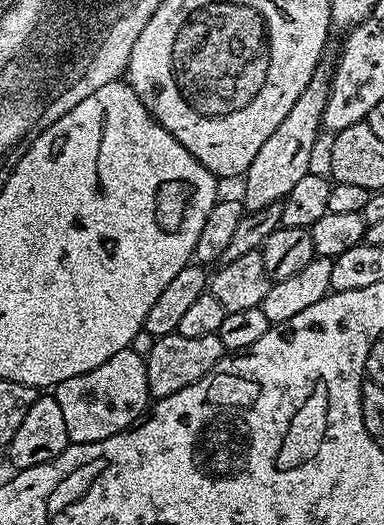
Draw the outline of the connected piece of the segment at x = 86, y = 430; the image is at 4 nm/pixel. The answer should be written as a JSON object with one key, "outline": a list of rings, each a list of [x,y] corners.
{"outline":[[[131,346],[123,348],[118,350],[118,354],[114,354],[114,358],[106,358],[102,366],[94,366],[94,370],[86,370],[86,374],[74,374],[74,378],[66,378],[66,382],[57,384],[54,395],[59,408],[62,409],[62,415],[66,421],[66,434],[71,443],[102,442],[114,434],[125,432],[145,415],[150,404],[146,359],[138,355]]]}

